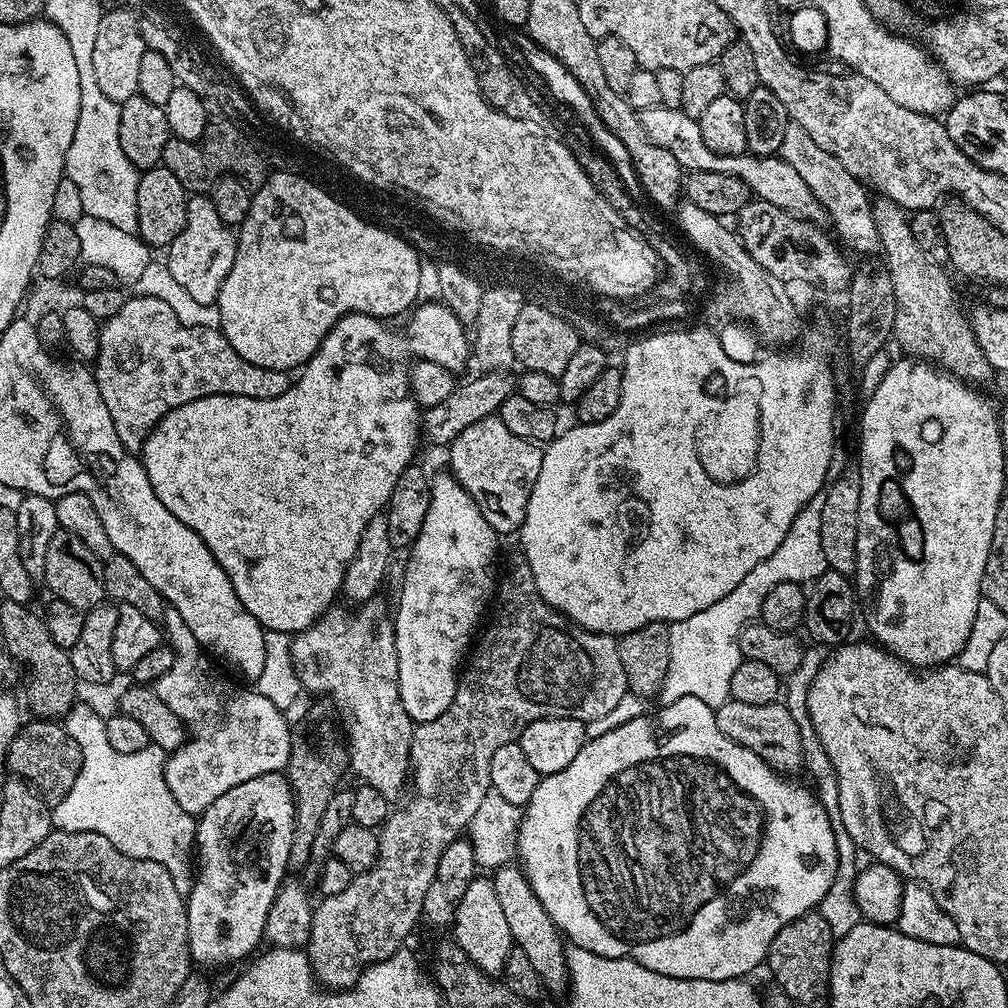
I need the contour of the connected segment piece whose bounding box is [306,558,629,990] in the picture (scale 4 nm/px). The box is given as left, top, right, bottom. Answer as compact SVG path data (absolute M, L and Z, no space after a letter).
M516 558L516 561L509 566L508 573L505 576L503 573L499 577L498 587L494 592L494 607L491 609L490 619L487 621L487 624L483 631L479 633L478 639L475 641L474 647L467 657L466 667L461 671L460 679L456 681L454 702L450 702L450 706L446 706L446 710L442 710L442 714L438 714L438 718L434 718L425 724L415 725L412 729L412 745L408 755L412 800L406 801L401 808L393 807L389 811L388 819L380 825L378 829L380 857L376 859L376 864L370 870L355 873L350 886L346 886L346 890L342 890L342 894L323 897L315 905L306 951L308 953L308 961L312 963L312 973L316 975L316 979L320 981L321 985L329 990L352 987L353 984L358 982L358 978L369 964L382 962L405 947L404 939L415 930L416 923L418 925L421 923L424 915L426 890L430 890L430 882L434 882L434 870L438 870L438 858L442 858L442 850L446 850L446 846L450 846L450 842L457 840L461 833L469 827L471 819L474 818L474 814L478 811L478 806L482 803L482 798L485 797L486 792L490 789L488 782L490 758L494 758L495 752L501 746L513 743L519 737L522 729L530 722L538 722L542 718L574 718L575 720L585 722L594 718L602 718L602 714L608 713L609 710L614 710L614 706L618 706L618 702L622 702L622 698L629 695L626 670L622 670L622 654L620 653L617 637L580 628L574 621L557 612L554 606L546 603L542 598L542 594L538 594L538 586L534 582L534 574L523 558Z

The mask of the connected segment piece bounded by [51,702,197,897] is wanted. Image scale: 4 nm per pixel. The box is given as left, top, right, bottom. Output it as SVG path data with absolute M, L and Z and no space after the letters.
M77 702L62 717L68 736L82 750L82 766L74 786L51 809L52 823L61 832L93 832L110 838L122 854L158 862L170 870L178 894L187 897L194 879L194 845L197 821L170 794L166 786L166 754L149 743L138 754L118 754L106 739L105 717L88 704Z

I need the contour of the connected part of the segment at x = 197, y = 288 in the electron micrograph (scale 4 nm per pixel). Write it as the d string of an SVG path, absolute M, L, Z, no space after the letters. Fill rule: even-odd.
M194 194L189 197L186 226L182 226L182 234L178 234L178 238L168 245L166 263L174 282L180 283L194 302L215 304L222 290L222 282L226 274L230 274L230 266L234 266L236 237L237 233L222 222L207 195Z

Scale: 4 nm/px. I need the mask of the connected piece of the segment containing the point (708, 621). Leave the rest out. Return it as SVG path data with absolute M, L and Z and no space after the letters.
M822 499L811 500L794 518L786 538L766 562L758 562L726 598L690 614L690 618L674 620L668 624L670 642L670 666L666 670L664 685L660 688L658 700L661 705L678 702L678 698L693 696L702 698L706 706L714 710L730 699L730 678L741 662L740 632L759 617L762 602L778 582L794 582L807 585L819 578L828 568L822 554Z

